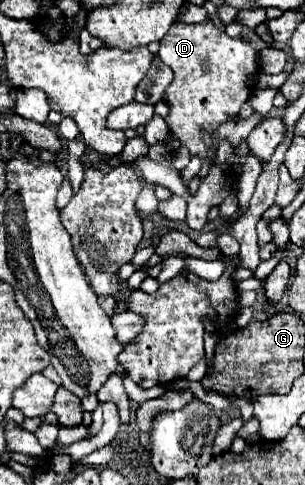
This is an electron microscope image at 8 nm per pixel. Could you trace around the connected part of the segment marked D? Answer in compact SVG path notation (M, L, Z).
M212 20L196 24L176 21L166 32L164 40L160 40L158 56L174 72L174 80L164 94L164 100L170 106L166 122L172 134L188 146L190 154L214 158L218 142L212 140L214 144L208 148L200 138L200 130L204 128L212 136L222 122L238 116L242 104L250 98L250 92L258 82L256 54L258 52L250 40L242 36L230 38Z

